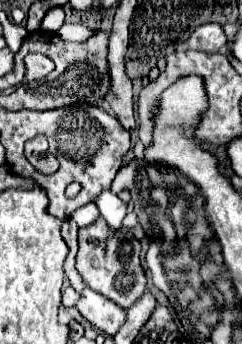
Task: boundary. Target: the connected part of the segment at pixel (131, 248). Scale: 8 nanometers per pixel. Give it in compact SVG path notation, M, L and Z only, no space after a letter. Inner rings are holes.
M100 218L92 226L78 232L78 244L80 250L76 256L76 268L78 274L84 278L86 286L102 292L102 296L114 300L114 304L128 310L146 290L146 278L140 266L140 242L126 234L114 234L114 230L110 230Z

